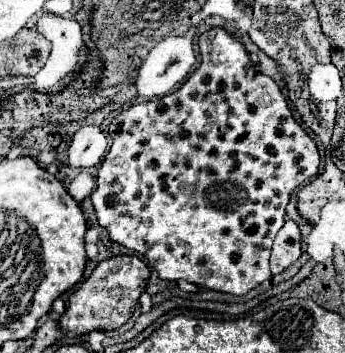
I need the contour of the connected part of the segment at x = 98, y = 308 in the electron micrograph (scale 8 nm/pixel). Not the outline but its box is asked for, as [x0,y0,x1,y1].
[59,255,149,333]

